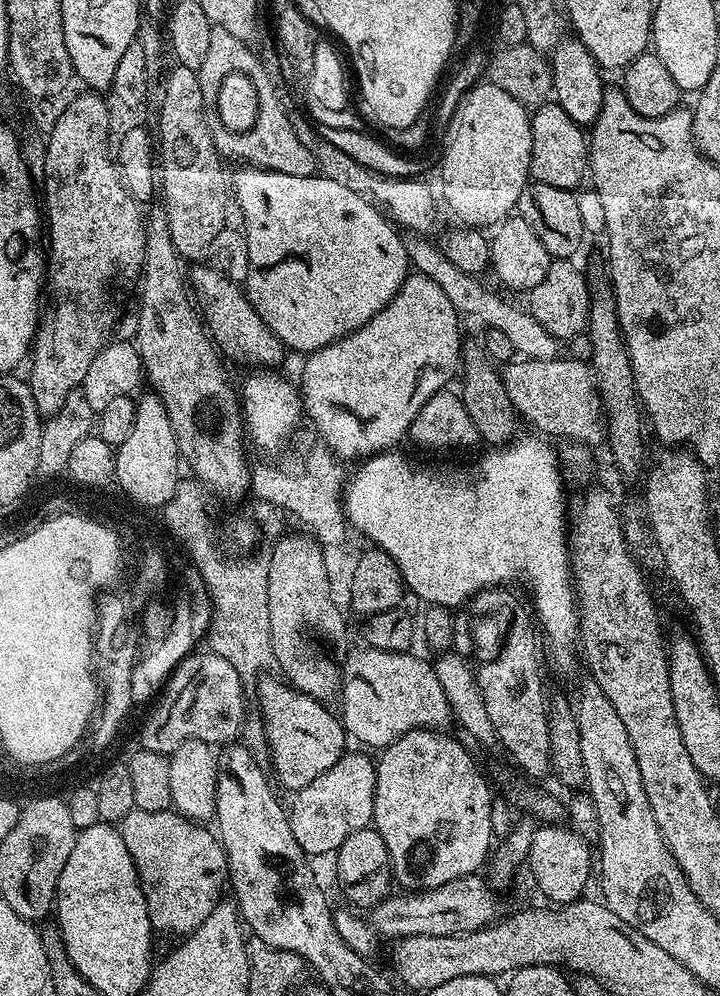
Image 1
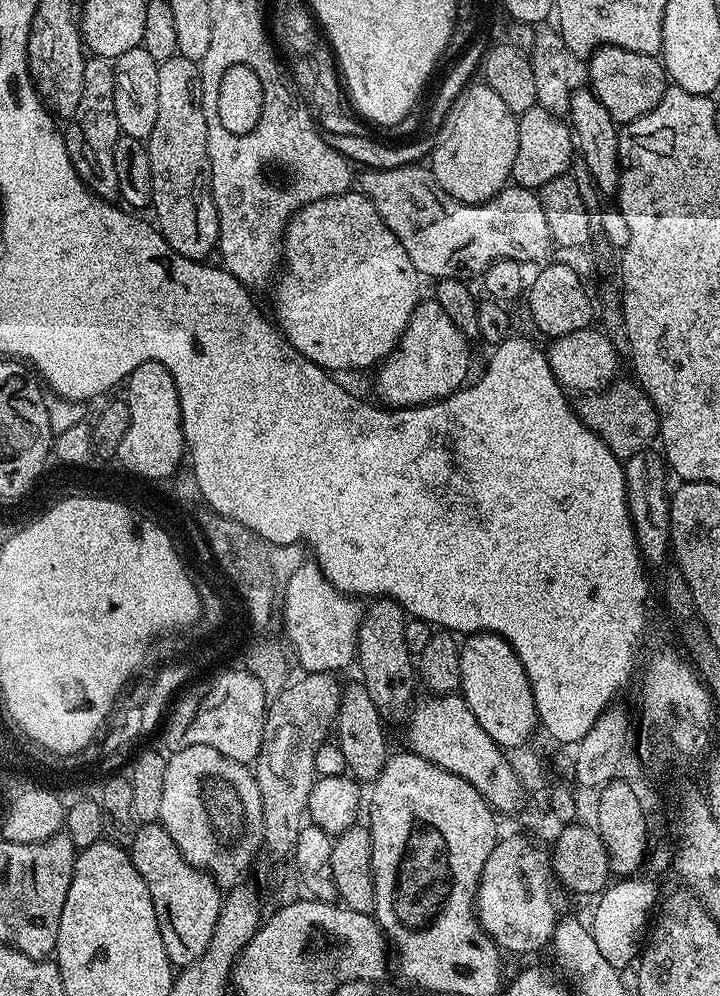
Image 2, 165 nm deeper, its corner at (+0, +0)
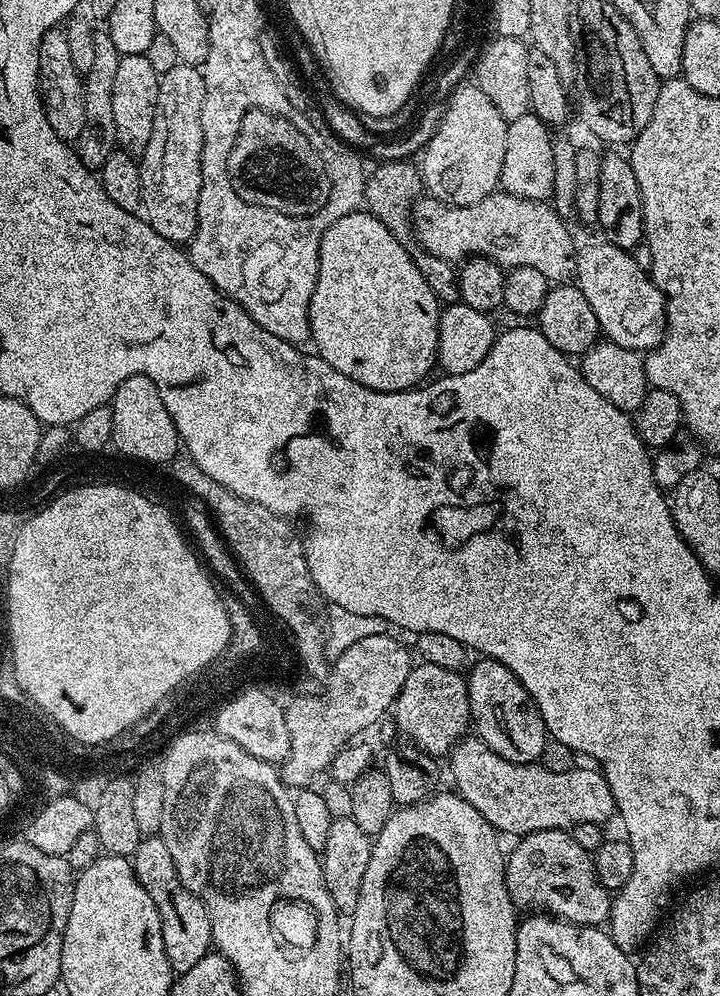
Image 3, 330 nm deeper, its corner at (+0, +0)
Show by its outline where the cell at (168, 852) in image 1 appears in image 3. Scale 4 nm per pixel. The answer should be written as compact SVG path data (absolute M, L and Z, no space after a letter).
M158 834L143 837L131 856L132 869L142 882L142 890L150 894L154 906L158 906L158 918L162 922L162 942L166 946L166 958L170 962L173 973L179 974L190 970L213 947L210 930L210 914L206 906L178 878L178 870L174 866L174 858L170 858L170 849Z

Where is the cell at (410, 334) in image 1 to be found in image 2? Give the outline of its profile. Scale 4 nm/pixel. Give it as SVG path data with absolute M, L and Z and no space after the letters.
M421 299L414 314L410 314L410 322L406 326L399 344L396 345L396 349L375 369L377 396L375 399L381 405L391 409L414 408L417 404L430 404L433 400L444 400L452 393L460 391L469 379L468 344L470 344L469 337L462 335L458 326L454 326L454 322L450 322L446 310L442 310L442 306L438 306L436 299Z

